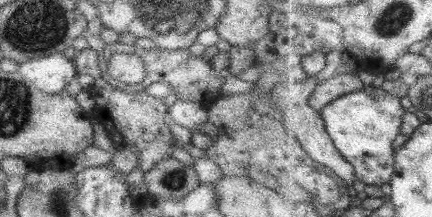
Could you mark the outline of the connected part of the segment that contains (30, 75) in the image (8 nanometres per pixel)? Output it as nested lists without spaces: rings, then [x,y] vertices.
[[[62,53],[20,62],[16,72],[47,94],[59,92],[65,84],[77,76],[73,59],[67,59]]]

